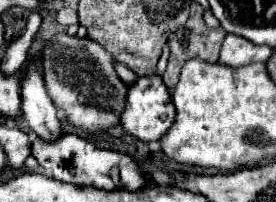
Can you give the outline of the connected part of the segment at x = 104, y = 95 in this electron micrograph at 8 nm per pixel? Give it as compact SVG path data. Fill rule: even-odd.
M58 34L58 40L46 42L44 84L56 108L62 108L68 116L72 116L72 124L82 126L84 132L114 128L126 104L128 86L114 72L112 54L90 38Z

